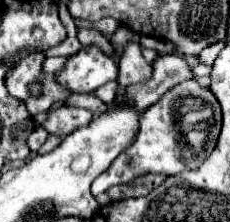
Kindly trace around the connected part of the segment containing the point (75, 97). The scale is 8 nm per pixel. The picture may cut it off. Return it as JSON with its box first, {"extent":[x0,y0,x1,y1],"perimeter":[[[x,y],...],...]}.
{"extent":[67,94,109,116],"perimeter":[[[71,94],[71,96],[67,98],[67,104],[69,104],[69,106],[87,108],[87,110],[93,112],[93,116],[99,116],[99,114],[103,114],[103,112],[109,108],[109,106],[103,104],[95,94]]]}

